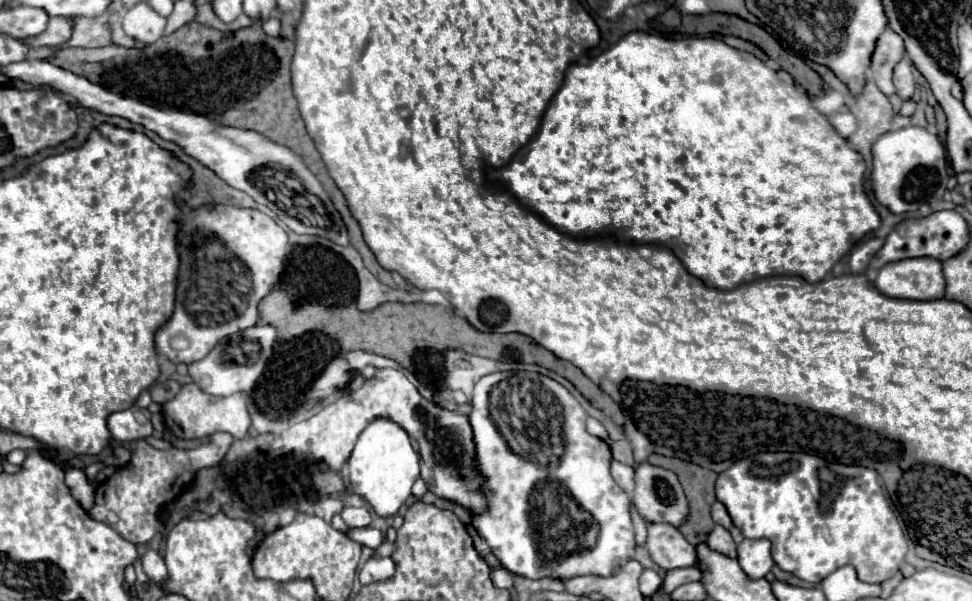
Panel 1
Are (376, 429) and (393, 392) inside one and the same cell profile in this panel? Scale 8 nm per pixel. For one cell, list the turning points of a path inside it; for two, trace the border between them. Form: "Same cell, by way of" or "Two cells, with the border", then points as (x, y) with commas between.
Two cells, with the border (346, 464), (359, 434), (376, 417), (390, 418), (409, 433), (412, 445), (414, 445), (414, 449), (418, 452), (420, 463)

